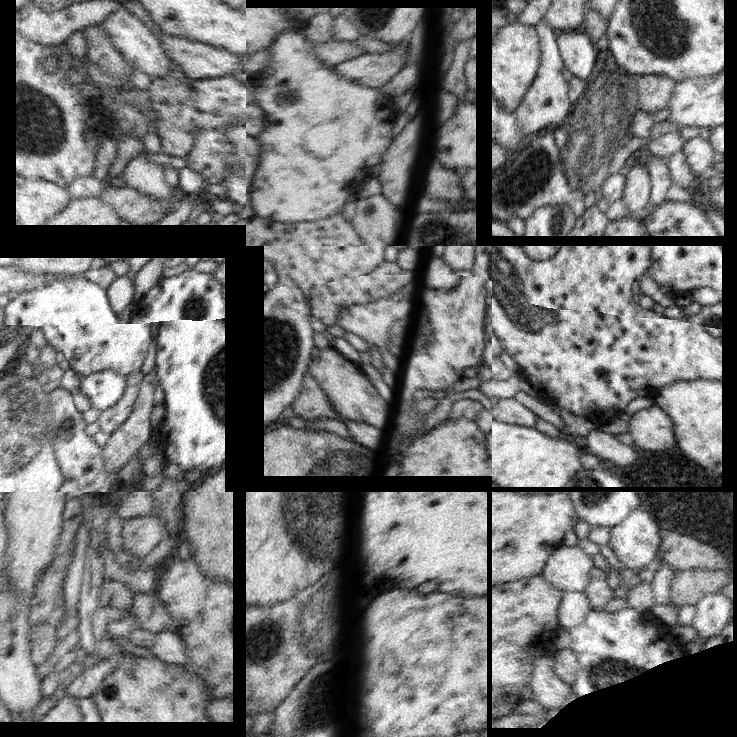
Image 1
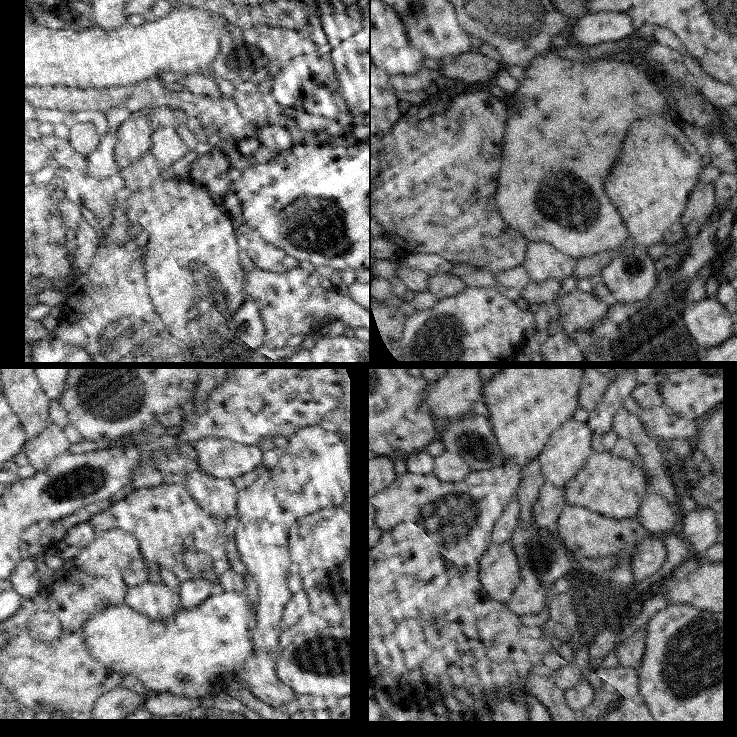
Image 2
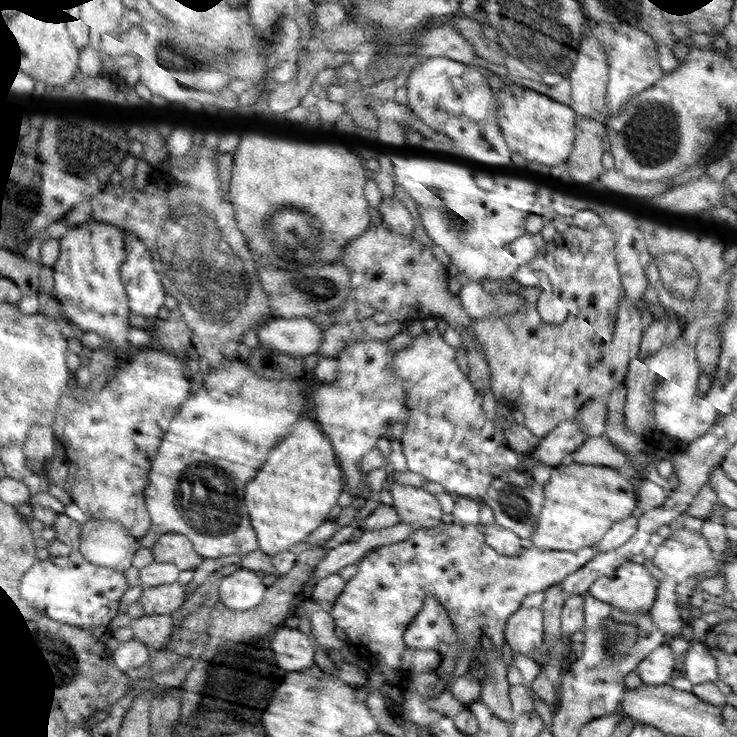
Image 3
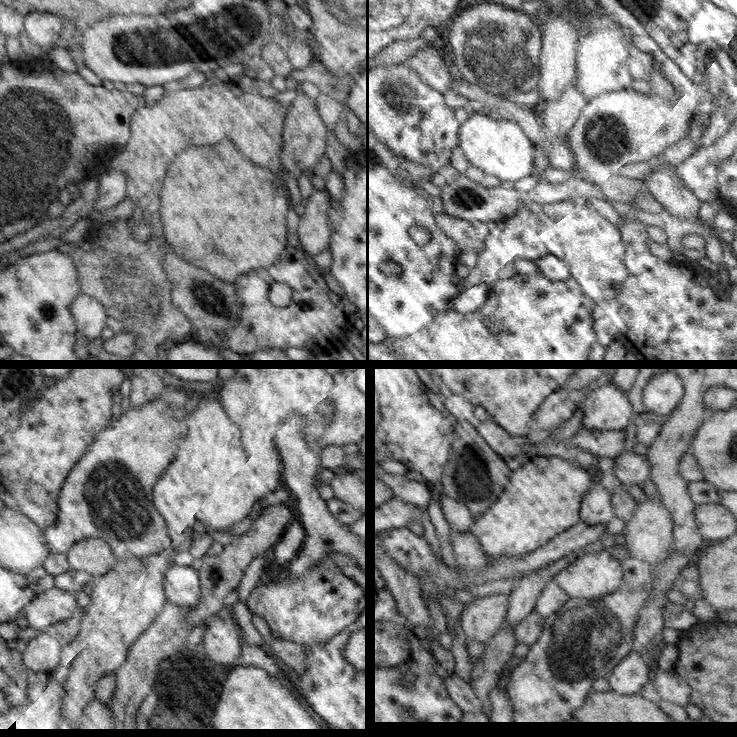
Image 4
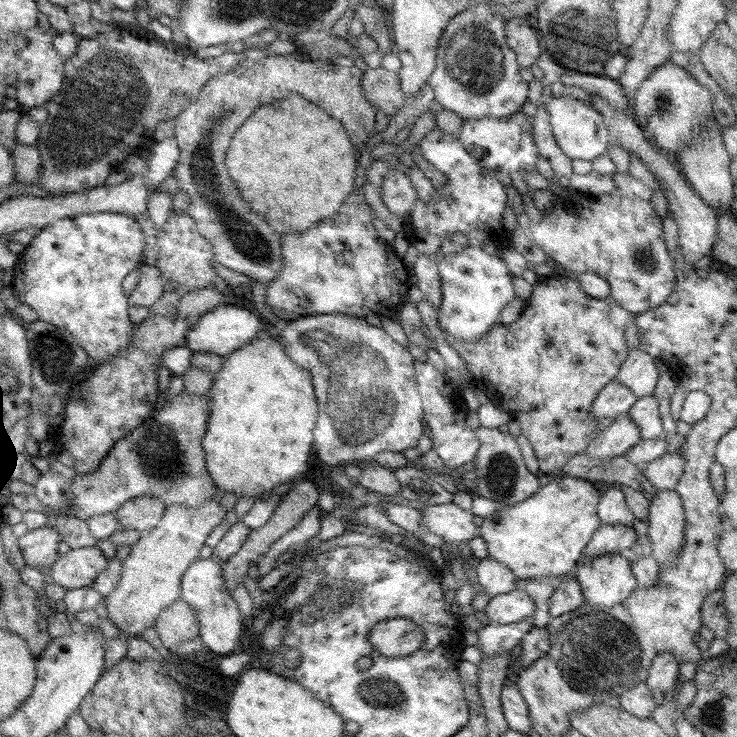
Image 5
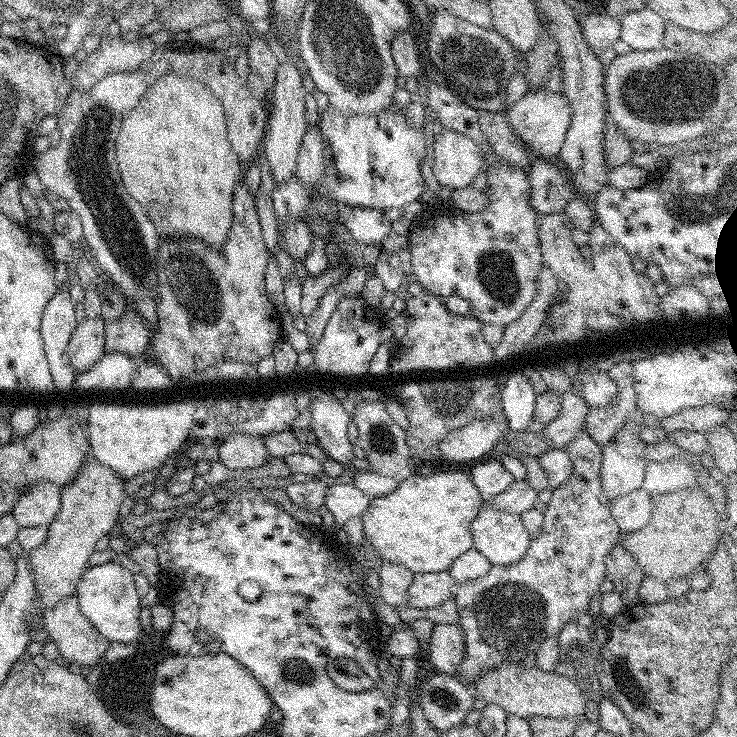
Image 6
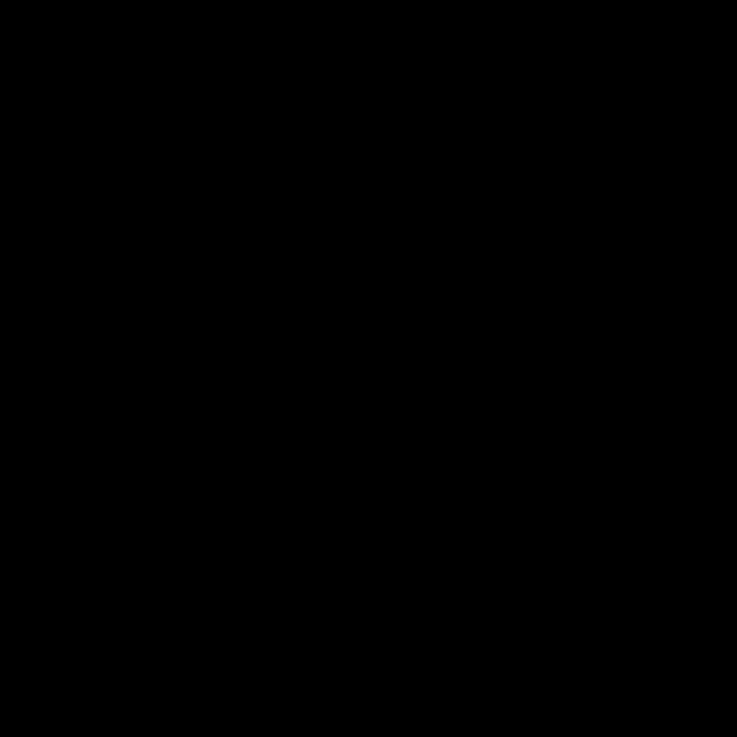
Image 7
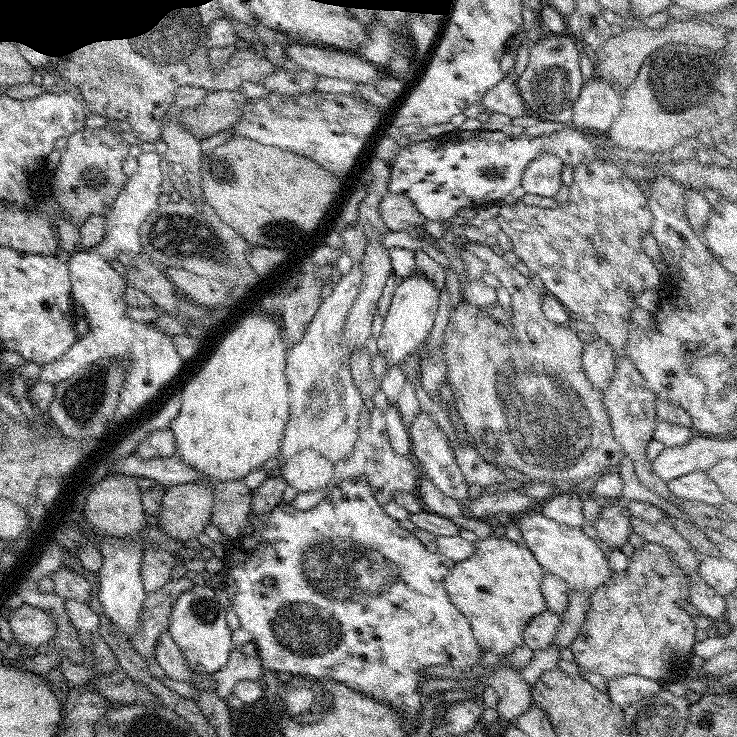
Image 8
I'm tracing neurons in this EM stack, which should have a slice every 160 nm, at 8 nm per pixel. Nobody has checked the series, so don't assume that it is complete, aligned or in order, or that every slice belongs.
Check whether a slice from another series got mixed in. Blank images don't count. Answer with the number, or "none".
none

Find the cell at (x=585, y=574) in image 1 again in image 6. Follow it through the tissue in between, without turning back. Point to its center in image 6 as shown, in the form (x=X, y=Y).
(x=41, y=505)

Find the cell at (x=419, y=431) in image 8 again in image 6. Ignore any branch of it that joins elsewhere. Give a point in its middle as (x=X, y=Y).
(x=344, y=356)

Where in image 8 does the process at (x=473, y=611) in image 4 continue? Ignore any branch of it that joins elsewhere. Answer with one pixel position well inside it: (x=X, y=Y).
(x=539, y=636)

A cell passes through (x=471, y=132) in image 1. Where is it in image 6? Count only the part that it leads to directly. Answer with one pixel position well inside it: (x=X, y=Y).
(x=492, y=478)

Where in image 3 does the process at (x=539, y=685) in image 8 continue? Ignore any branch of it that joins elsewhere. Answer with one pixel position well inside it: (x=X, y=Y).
(x=683, y=715)

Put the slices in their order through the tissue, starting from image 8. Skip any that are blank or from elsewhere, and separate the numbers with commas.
8, 6, 5, 4, 3, 2, 1

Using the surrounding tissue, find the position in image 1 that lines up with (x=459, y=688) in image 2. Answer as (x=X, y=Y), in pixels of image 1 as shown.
(x=611, y=307)

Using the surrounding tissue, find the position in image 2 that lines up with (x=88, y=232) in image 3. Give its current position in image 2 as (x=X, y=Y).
(x=384, y=10)

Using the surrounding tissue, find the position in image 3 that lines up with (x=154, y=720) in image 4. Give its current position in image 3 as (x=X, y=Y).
(x=218, y=726)

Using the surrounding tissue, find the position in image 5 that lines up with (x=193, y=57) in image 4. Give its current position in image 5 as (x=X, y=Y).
(x=265, y=21)

